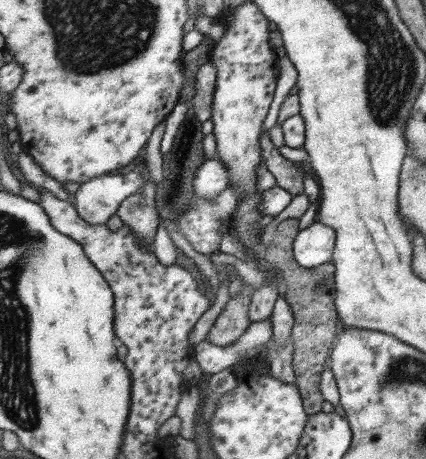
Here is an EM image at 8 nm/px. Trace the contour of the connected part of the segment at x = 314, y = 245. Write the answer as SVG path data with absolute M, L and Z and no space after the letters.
M313 221L298 232L293 242L295 261L302 267L317 268L332 261L335 232L327 225Z

